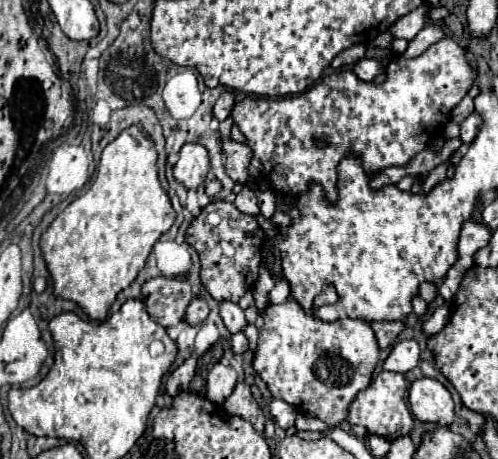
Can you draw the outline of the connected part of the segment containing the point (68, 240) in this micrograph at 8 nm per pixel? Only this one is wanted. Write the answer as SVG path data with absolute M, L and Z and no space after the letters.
M131 125L101 153L89 191L67 205L41 235L41 251L53 279L55 295L75 301L89 317L103 321L117 293L129 287L177 213L157 177L153 143Z

